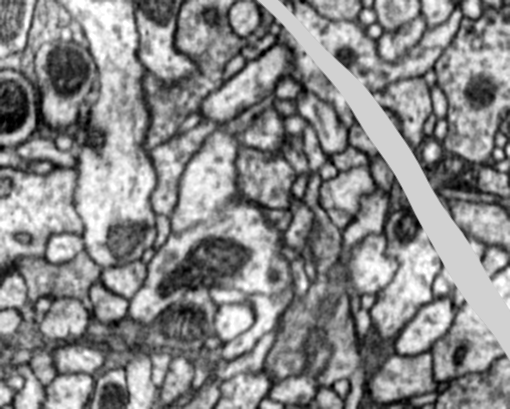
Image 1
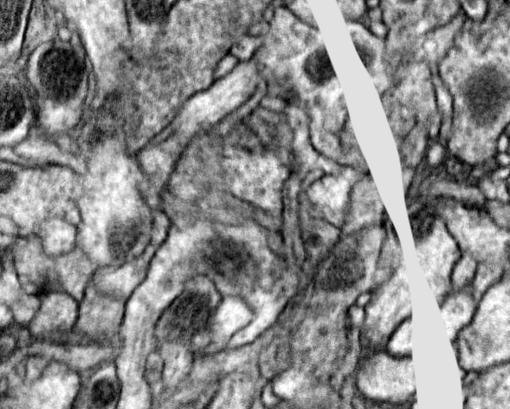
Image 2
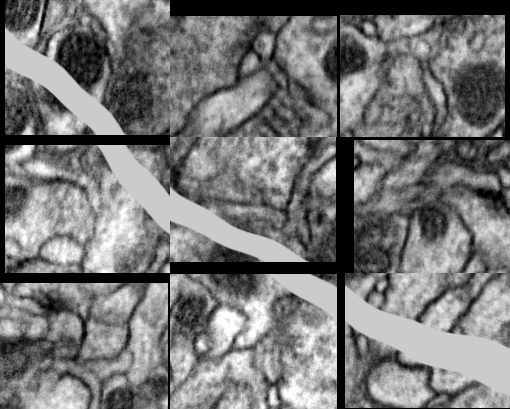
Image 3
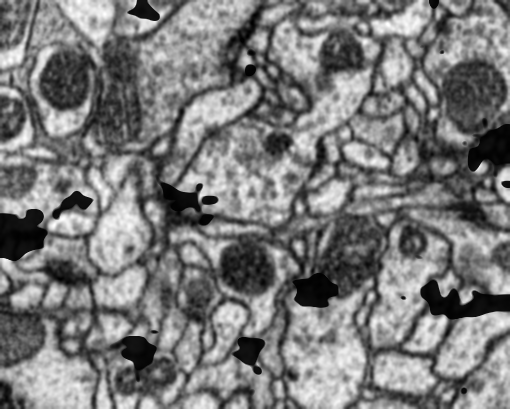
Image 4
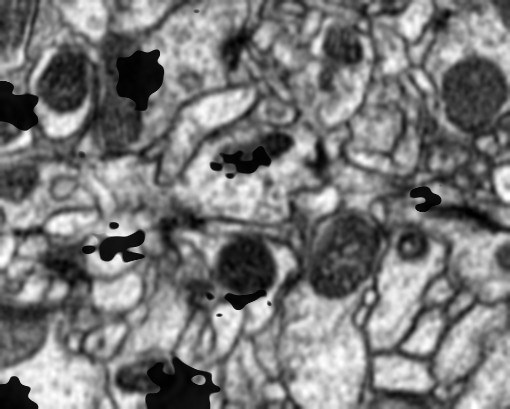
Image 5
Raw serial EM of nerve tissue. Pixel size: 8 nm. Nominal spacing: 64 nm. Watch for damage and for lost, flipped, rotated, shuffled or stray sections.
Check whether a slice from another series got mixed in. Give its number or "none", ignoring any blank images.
none

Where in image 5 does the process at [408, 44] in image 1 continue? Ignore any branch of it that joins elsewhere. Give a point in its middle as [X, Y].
[421, 11]

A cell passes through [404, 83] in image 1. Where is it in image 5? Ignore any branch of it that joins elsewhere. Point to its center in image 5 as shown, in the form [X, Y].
[390, 48]

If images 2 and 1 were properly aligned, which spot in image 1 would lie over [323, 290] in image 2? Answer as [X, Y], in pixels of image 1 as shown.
[324, 291]

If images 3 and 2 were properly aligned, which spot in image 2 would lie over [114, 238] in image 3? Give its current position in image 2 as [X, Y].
[107, 219]

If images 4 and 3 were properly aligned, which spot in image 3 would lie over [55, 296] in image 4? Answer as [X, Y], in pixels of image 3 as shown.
[43, 320]

